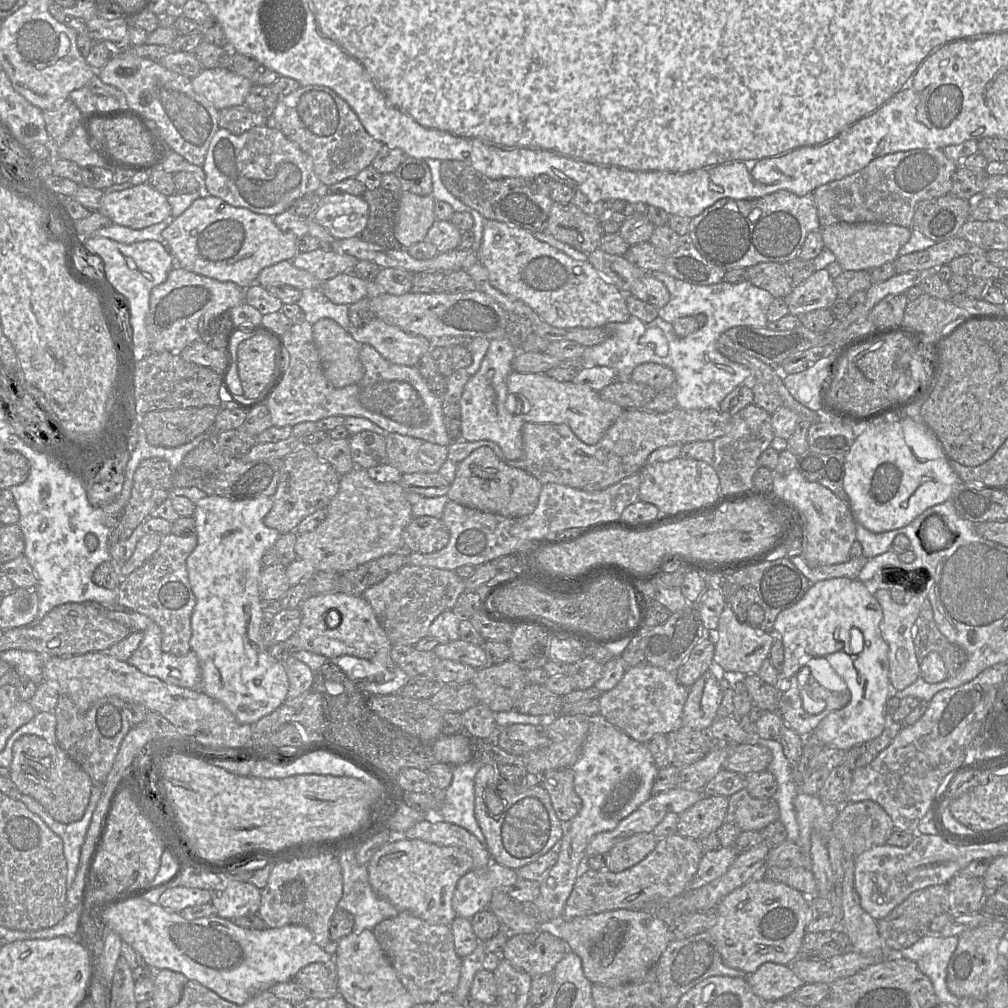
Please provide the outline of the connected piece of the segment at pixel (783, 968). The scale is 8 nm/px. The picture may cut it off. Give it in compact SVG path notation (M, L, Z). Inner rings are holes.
M772 962L762 964L745 978L752 991L767 1004L789 997L804 983L793 972L790 965Z

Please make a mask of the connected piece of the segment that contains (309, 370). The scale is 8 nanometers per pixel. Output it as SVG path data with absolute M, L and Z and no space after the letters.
M306 320L293 323L282 335L289 353L289 365L282 382L267 402L273 426L293 427L330 416L355 416L369 419L387 433L399 433L446 447L453 442L444 420L442 397L430 390L427 379L415 366L391 363L374 347L363 344L360 350L363 378L355 384L337 388L324 375L312 326Z

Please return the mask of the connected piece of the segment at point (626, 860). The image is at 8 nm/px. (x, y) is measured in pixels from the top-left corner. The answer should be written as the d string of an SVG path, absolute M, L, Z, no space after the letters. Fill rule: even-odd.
M641 832L623 839L609 851L608 870L621 872L638 864L655 849L657 843L653 832Z

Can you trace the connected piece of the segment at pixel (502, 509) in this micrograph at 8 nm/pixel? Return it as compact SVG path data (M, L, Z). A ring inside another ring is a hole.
M489 447L475 449L457 464L455 479L447 493L450 501L463 506L507 517L531 514L537 504L542 484L524 469L500 460Z

